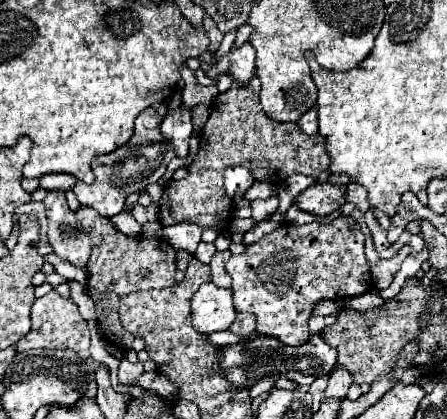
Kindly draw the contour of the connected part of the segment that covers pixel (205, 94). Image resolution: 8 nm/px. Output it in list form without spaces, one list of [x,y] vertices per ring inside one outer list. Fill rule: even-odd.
[[[181,66],[181,78],[185,80],[183,104],[181,104],[181,106],[185,106],[185,108],[197,106],[197,104],[209,106],[209,104],[217,98],[217,94],[219,94],[219,90],[217,90],[215,84],[213,84],[213,86],[201,86],[201,84],[197,82],[197,78],[193,76],[193,72],[191,72],[187,66]]]

